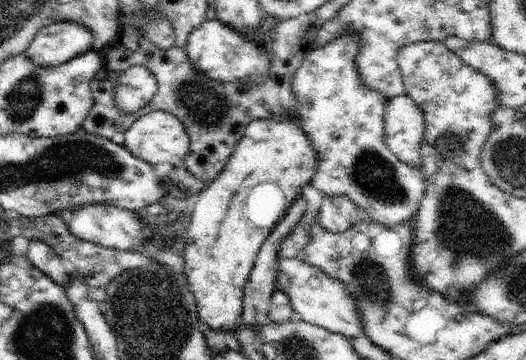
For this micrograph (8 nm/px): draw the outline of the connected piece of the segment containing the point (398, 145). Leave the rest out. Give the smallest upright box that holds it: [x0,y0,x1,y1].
[385,95,426,169]

